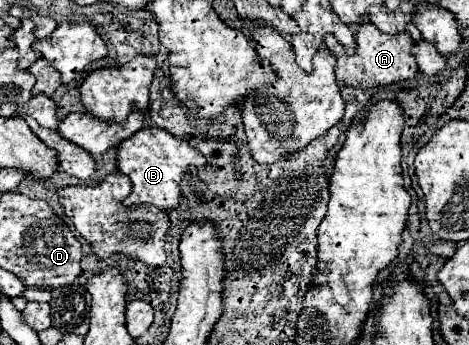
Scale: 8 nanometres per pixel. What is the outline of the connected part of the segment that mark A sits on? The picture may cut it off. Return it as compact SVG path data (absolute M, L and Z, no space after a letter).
M372 23L360 25L356 33L356 51L354 55L348 55L340 41L334 35L326 35L326 47L334 51L336 55L336 79L344 85L362 85L362 87L378 87L378 85L390 85L404 79L414 79L418 73L418 65L414 61L414 55L410 53L414 41L408 31L388 35L376 29Z

